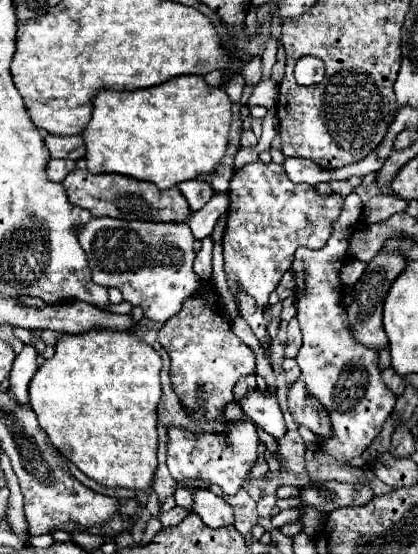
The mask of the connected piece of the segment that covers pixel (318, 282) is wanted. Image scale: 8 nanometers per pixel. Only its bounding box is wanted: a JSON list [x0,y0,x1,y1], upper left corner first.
[293,194,395,464]

